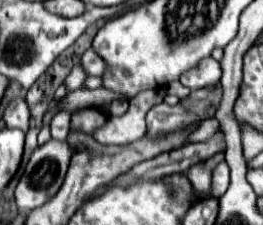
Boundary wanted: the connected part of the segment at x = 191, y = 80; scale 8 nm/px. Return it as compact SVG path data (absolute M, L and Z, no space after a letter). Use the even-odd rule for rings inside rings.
M206 58L206 60L202 60L202 64L198 68L190 68L190 72L184 72L180 76L180 82L184 86L188 86L190 90L198 90L198 88L218 84L220 74L222 74L220 64L214 58Z

